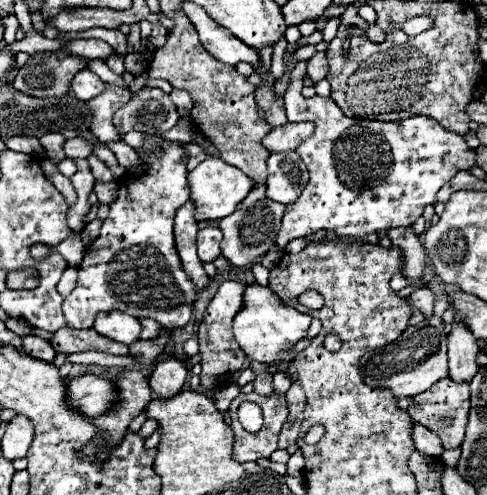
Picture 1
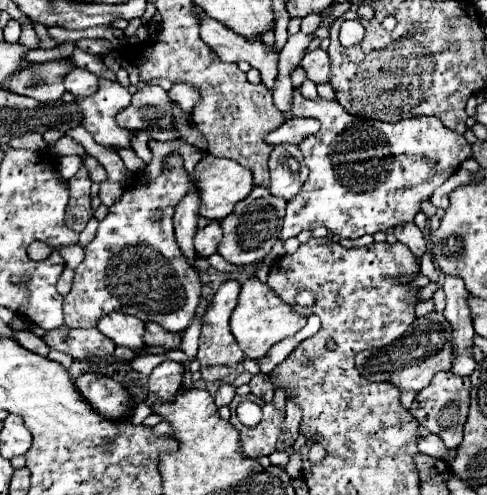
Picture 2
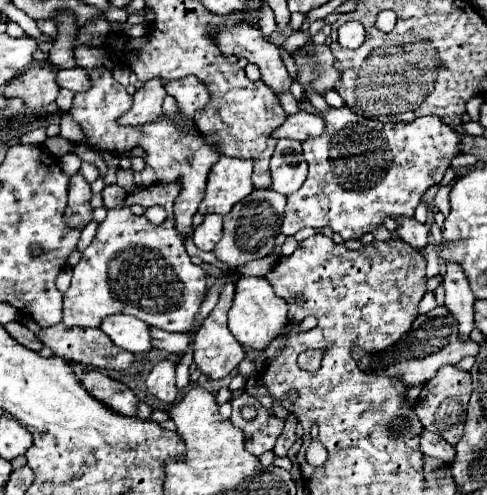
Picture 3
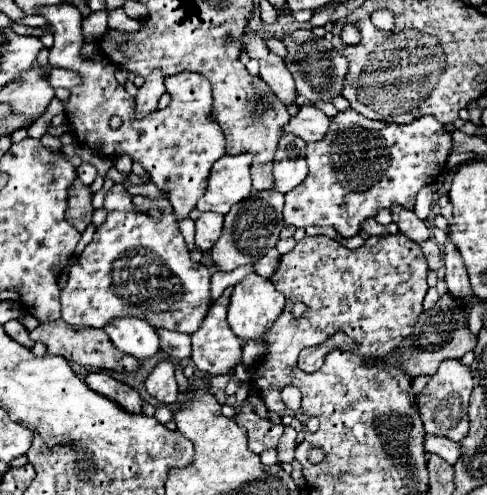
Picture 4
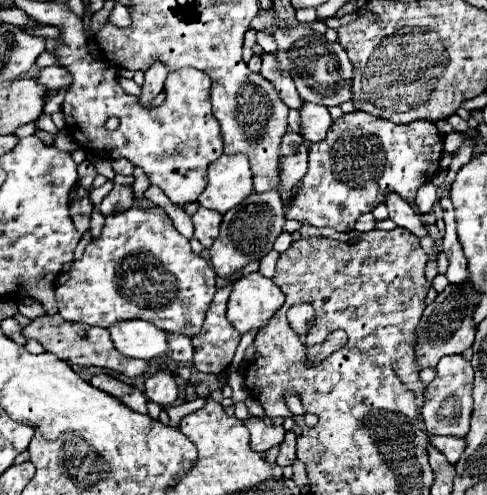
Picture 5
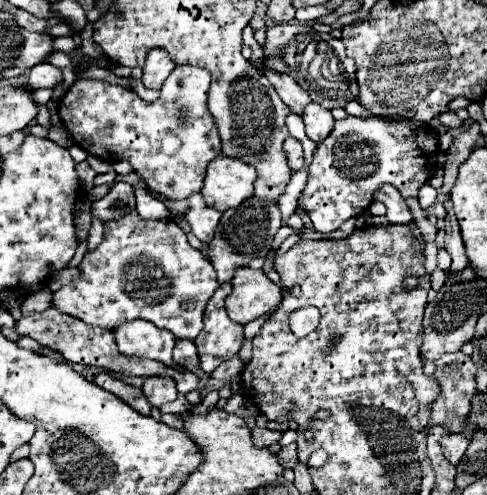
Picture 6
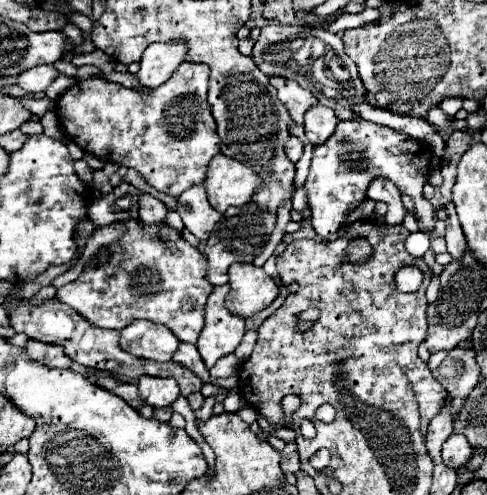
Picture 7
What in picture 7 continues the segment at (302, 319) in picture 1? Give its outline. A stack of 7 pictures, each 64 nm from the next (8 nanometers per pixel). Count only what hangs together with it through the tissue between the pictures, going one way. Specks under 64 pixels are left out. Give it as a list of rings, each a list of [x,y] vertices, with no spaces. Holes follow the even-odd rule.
[[[252,262],[232,264],[228,270],[228,284],[230,292],[226,296],[226,308],[242,318],[258,314],[278,296],[274,280]]]

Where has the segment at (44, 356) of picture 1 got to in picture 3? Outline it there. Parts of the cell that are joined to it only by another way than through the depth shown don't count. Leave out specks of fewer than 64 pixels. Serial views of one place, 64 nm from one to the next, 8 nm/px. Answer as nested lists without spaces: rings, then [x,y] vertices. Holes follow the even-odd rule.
[[[8,322],[4,328],[6,328],[6,332],[8,332],[14,340],[18,340],[22,346],[26,346],[26,348],[30,348],[30,350],[34,350],[34,352],[38,352],[38,350],[42,348],[42,344],[36,340],[36,334],[30,332],[24,324],[20,324],[20,322]]]

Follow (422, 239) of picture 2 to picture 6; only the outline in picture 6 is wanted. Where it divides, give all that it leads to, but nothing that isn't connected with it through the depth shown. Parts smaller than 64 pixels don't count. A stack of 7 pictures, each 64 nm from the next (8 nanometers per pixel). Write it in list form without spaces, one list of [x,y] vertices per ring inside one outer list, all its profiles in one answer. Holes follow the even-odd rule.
[[[384,184],[376,190],[376,196],[374,200],[378,202],[384,202],[388,212],[386,212],[386,218],[388,222],[400,222],[400,224],[408,224],[412,222],[412,214],[404,202],[404,198],[400,196],[400,192],[396,188],[392,188],[390,184]]]

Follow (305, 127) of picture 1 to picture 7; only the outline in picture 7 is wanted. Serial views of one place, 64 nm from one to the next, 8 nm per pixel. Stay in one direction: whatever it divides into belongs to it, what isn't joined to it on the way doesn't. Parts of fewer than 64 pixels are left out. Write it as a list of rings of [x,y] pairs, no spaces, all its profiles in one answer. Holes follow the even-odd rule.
[[[314,104],[306,112],[306,118],[304,118],[304,130],[306,130],[308,140],[314,146],[326,142],[332,136],[332,132],[336,130],[336,124],[338,122],[340,120],[336,118],[336,114],[334,114],[332,108],[326,108],[322,104]]]

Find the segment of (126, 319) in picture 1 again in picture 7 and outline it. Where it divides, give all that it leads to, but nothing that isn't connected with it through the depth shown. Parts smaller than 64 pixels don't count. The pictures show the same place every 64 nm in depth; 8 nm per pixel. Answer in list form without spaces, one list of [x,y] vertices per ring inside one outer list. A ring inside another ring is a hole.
[[[136,320],[122,330],[120,346],[132,356],[154,362],[168,362],[172,360],[180,342],[176,340],[176,336],[172,336],[170,328],[152,324],[150,320]]]

